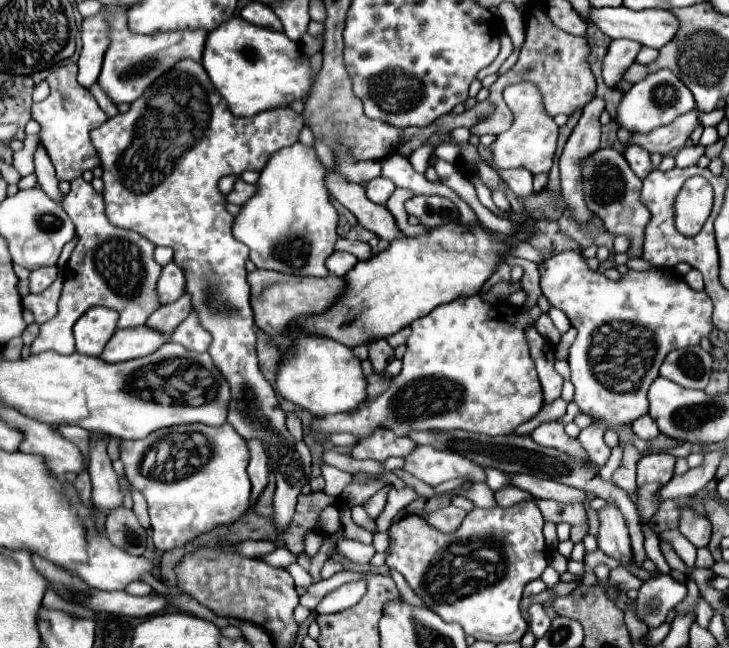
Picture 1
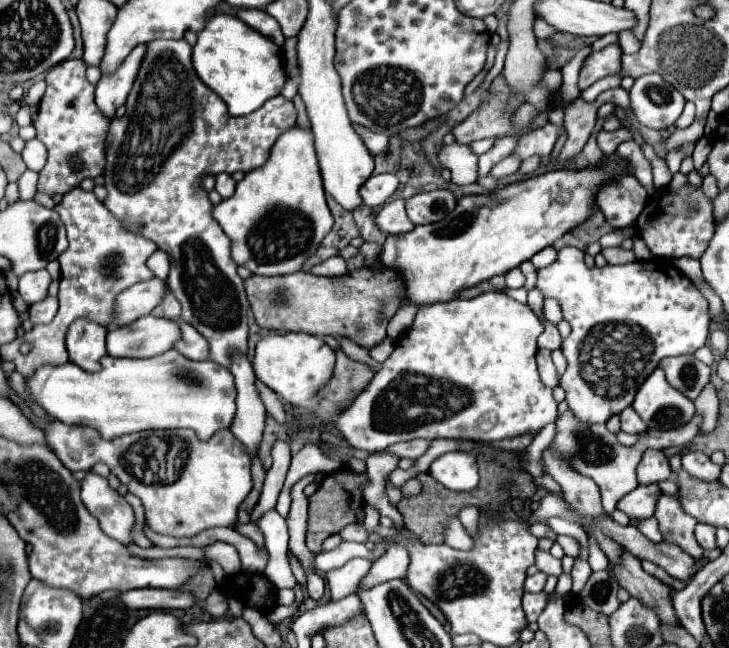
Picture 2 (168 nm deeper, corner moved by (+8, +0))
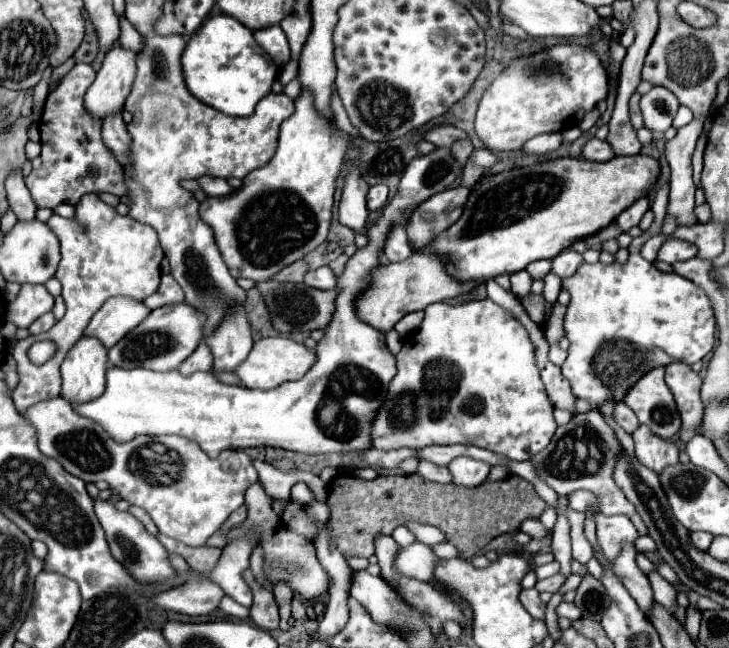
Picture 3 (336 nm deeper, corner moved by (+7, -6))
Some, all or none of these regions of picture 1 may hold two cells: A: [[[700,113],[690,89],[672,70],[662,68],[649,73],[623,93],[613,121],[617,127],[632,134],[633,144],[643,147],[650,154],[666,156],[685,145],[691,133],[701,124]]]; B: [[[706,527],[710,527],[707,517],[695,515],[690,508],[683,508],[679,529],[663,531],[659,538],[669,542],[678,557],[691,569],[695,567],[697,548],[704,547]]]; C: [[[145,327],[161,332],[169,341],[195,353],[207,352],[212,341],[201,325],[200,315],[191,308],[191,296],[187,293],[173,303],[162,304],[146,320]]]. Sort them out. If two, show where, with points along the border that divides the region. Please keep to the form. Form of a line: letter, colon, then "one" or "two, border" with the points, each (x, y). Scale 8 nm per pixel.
A: two, border (695, 108), (691, 108), (669, 123), (657, 126), (646, 133), (632, 134)
B: two, border (678, 530), (688, 539), (697, 547)
C: two, border (191, 308), (175, 327), (169, 338)

